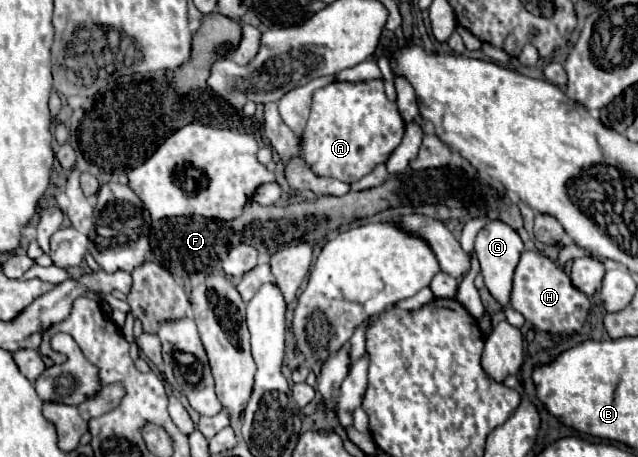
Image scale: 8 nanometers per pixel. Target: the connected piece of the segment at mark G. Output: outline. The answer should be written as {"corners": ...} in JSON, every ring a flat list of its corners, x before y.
{"corners":[[489,221,479,233,477,233,477,239,475,239,475,253,477,253,477,259,481,263,481,273,483,273,483,279,485,279,485,285,487,289,491,291,491,295,499,301,499,305,503,307,503,313,507,317,507,321,521,329,525,325,525,317,517,311,511,309,509,305,509,295,511,295,511,281,513,281,513,271,519,263,519,255,523,251,523,241,521,237,517,235,515,229,511,229,507,223,503,221]]}

